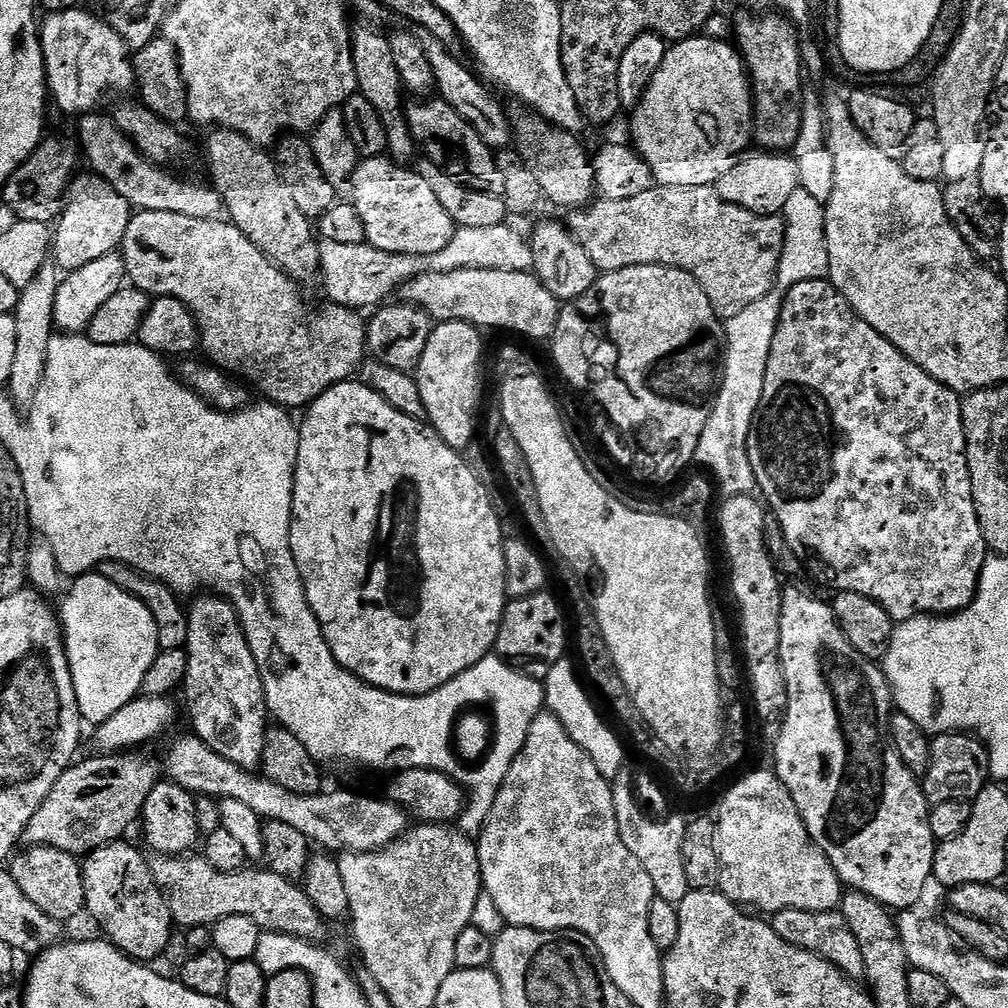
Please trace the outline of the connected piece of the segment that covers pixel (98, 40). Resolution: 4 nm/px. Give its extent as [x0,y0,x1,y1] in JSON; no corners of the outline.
[38,7,133,118]

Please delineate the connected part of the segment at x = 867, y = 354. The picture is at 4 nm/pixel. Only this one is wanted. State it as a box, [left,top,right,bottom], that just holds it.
[748,279,990,622]

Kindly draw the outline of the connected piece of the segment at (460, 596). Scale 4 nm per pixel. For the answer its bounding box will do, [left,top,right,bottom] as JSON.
[290,379,506,696]

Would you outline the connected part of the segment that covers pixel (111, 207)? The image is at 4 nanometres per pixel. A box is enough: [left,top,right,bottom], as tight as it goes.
[50,175,122,273]

